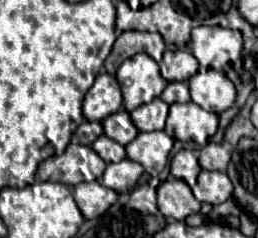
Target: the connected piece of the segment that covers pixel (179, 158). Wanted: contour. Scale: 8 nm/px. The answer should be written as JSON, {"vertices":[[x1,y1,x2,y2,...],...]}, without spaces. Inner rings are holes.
{"vertices":[[181,149,170,160,170,174,185,181,187,185,195,185,199,173,201,173,201,165,199,165,197,153,193,150]]}

